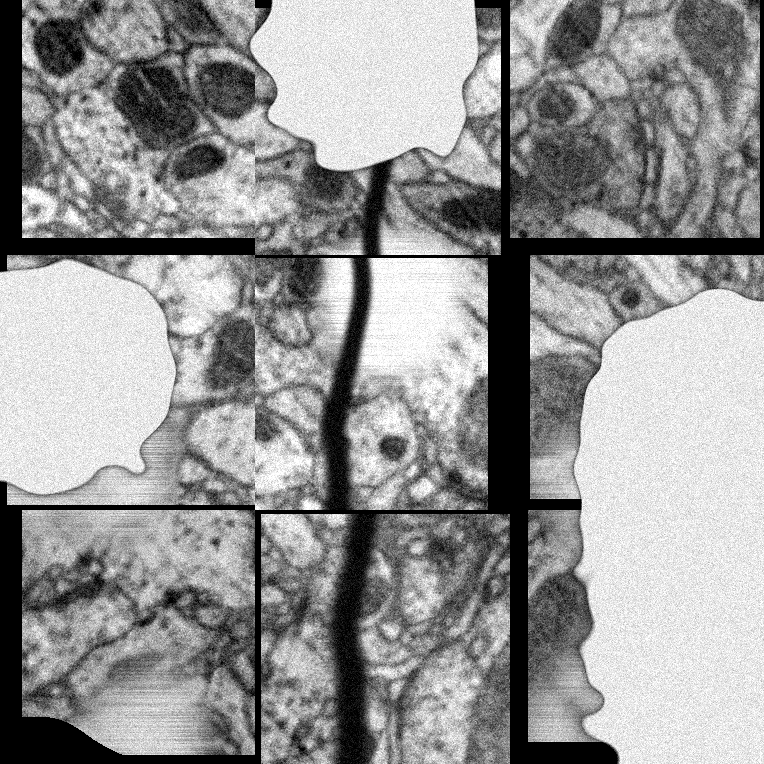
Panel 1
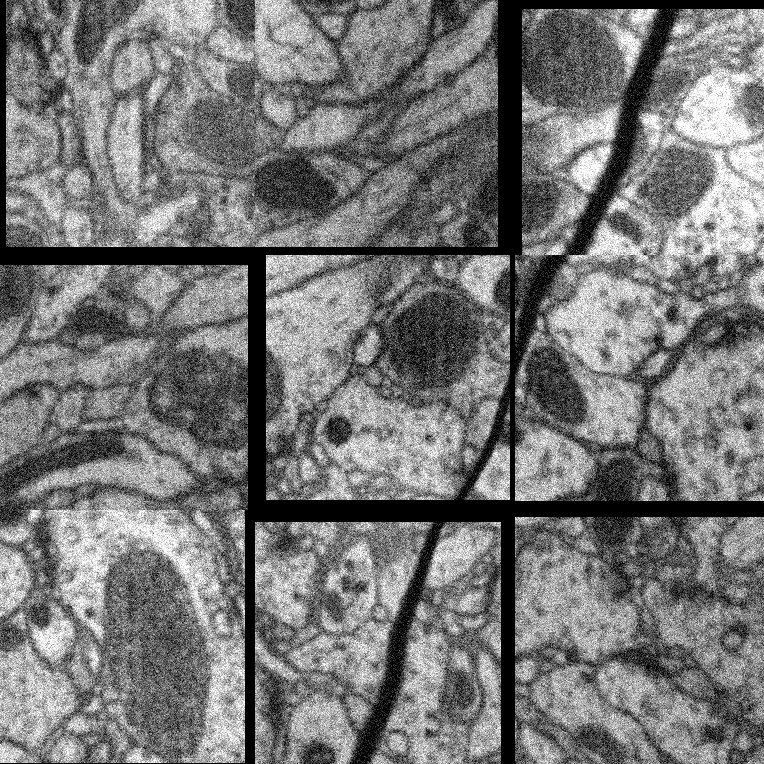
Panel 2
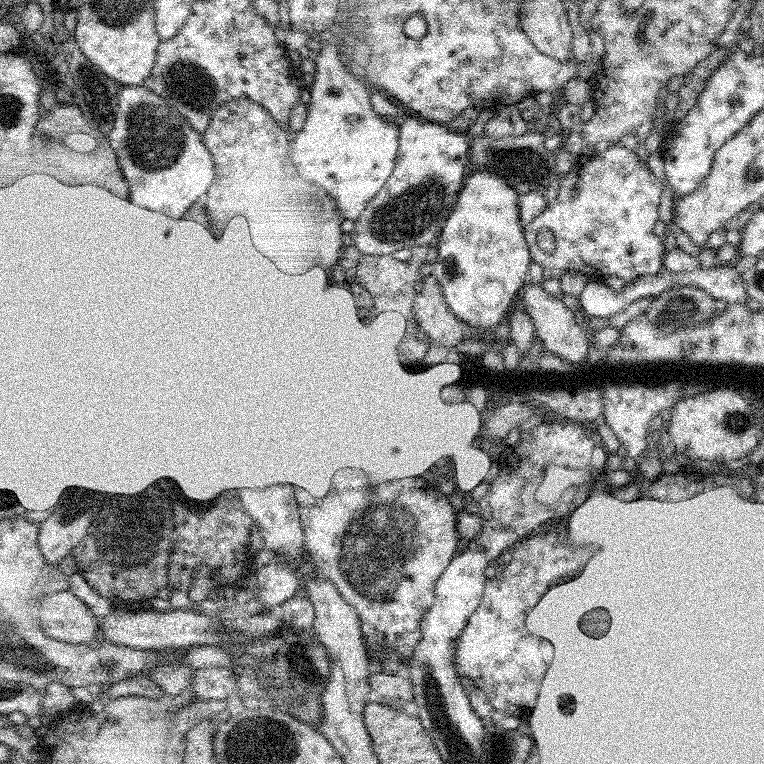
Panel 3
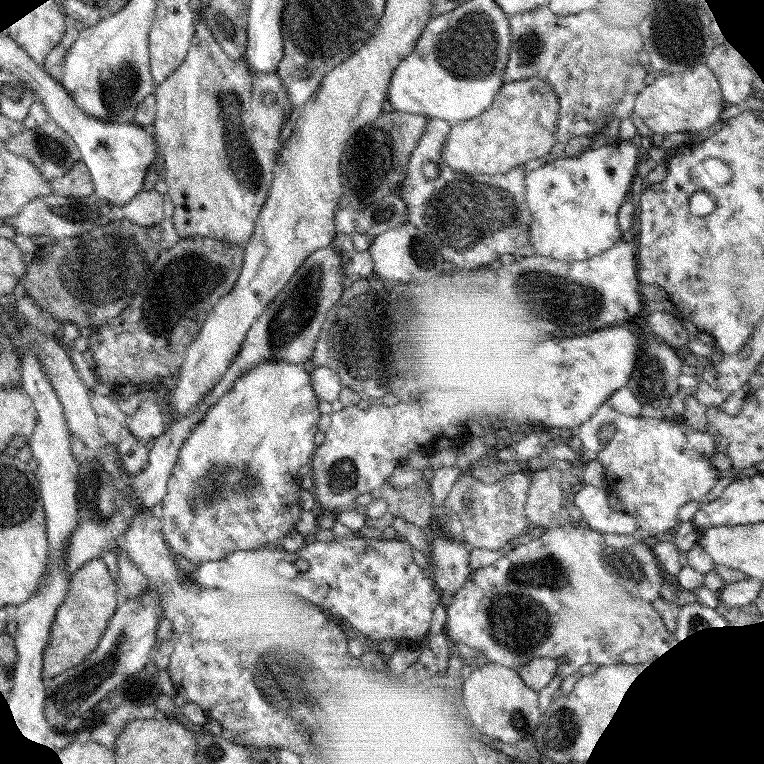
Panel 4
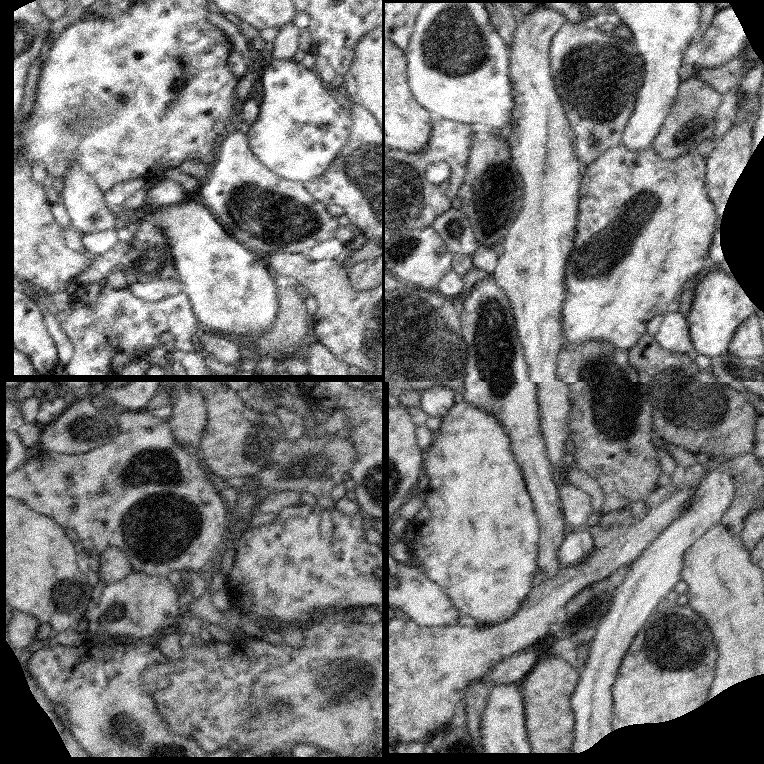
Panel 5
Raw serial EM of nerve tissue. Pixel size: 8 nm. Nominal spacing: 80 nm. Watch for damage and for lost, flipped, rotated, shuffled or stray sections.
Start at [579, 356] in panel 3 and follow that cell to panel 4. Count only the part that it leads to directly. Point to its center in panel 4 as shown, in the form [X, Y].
[542, 506]

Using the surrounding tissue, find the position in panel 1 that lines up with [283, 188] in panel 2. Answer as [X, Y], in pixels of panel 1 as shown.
[495, 221]

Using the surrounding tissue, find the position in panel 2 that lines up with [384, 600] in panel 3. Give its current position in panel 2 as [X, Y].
[153, 406]

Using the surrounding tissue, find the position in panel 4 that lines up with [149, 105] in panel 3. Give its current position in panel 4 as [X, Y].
[489, 27]

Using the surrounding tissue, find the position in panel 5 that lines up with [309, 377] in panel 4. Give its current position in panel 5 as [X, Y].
[456, 398]

